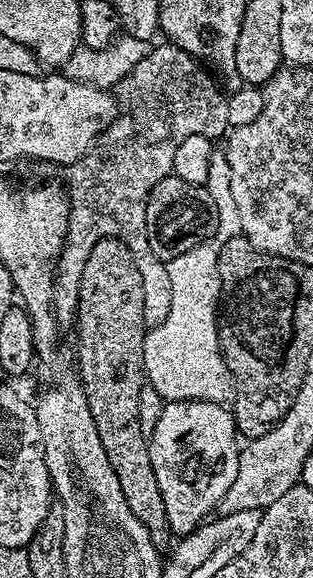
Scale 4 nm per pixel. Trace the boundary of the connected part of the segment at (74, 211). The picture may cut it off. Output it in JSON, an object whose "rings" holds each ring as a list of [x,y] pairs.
{"rings":[[[172,44],[164,45],[154,45],[149,54],[139,64],[135,64],[135,68],[131,68],[131,72],[123,76],[123,80],[119,80],[115,87],[119,111],[117,117],[106,130],[98,134],[89,153],[84,154],[78,162],[72,163],[66,169],[69,170],[65,174],[66,183],[64,182],[69,199],[69,227],[61,256],[57,259],[57,273],[51,279],[51,309],[56,314],[58,323],[74,321],[83,264],[87,256],[91,256],[91,248],[95,248],[95,244],[101,238],[123,240],[127,245],[134,247],[139,255],[137,263],[143,278],[146,327],[158,326],[167,316],[167,312],[171,312],[171,280],[167,277],[165,262],[149,251],[149,241],[145,235],[147,200],[151,196],[151,188],[155,188],[159,180],[173,174],[175,148],[179,148],[179,144],[183,144],[187,136],[202,134],[210,140],[217,140],[221,133],[222,137],[230,129],[230,124],[227,120],[229,99],[226,91],[219,85],[218,79],[187,52]]]}

